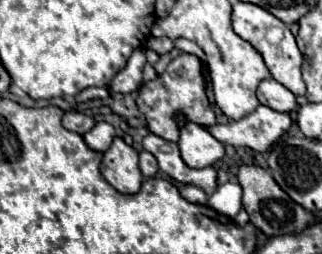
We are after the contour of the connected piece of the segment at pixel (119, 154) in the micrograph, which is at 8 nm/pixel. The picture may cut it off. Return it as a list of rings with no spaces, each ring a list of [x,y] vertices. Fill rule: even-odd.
[[[122,137],[112,141],[112,147],[104,151],[100,163],[102,177],[120,193],[132,195],[140,191],[142,185],[142,171],[138,167],[138,153],[134,147],[126,145]]]

